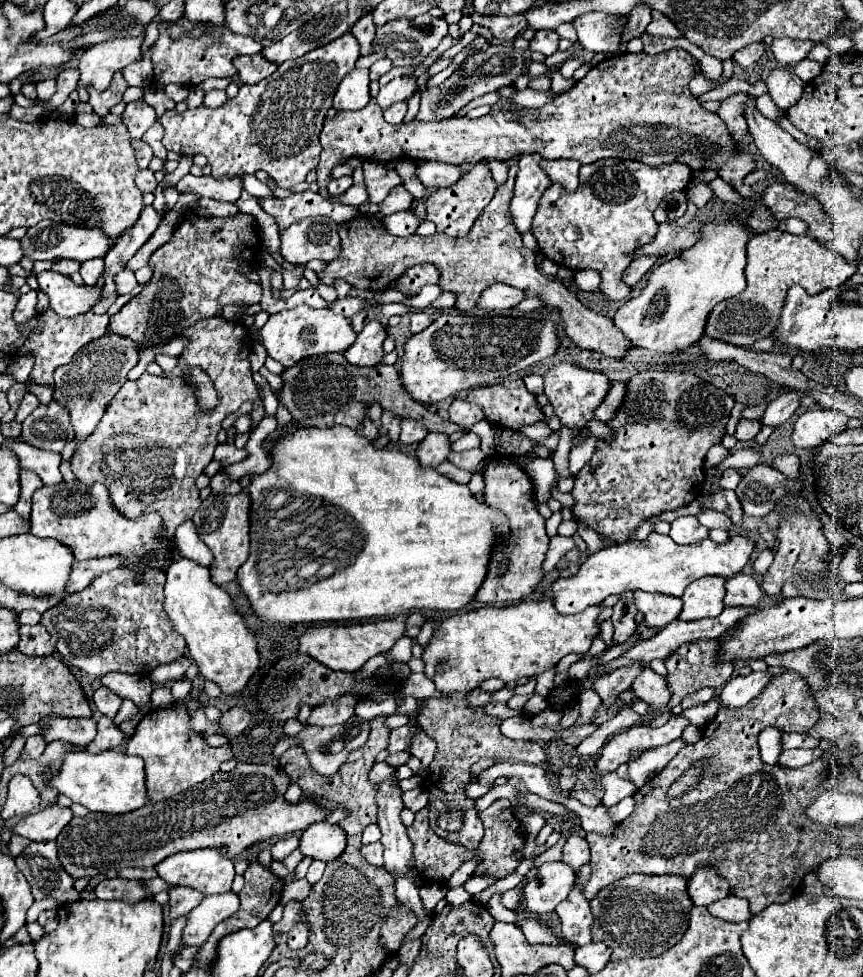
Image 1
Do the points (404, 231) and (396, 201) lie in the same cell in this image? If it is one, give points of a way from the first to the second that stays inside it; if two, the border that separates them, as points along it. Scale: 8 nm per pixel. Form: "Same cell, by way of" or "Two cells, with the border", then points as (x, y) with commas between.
Two cells, with the border (385, 217), (395, 214), (397, 212), (408, 210)

